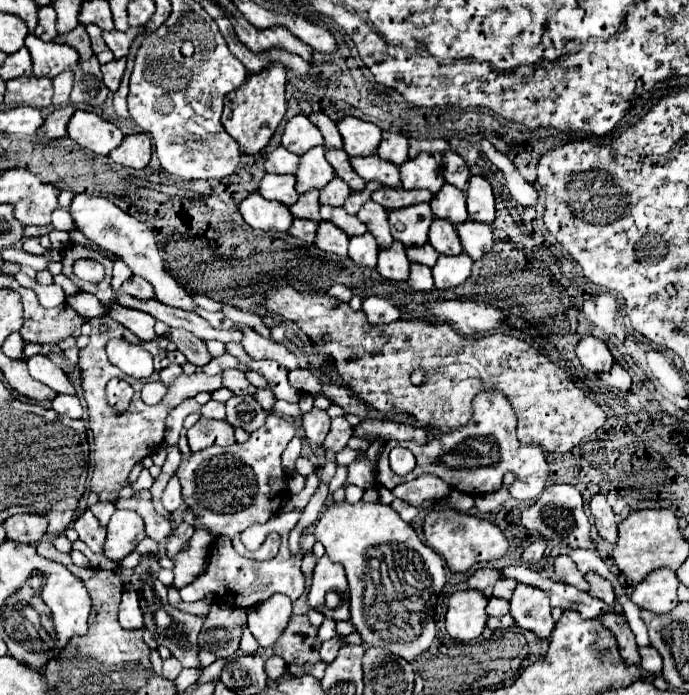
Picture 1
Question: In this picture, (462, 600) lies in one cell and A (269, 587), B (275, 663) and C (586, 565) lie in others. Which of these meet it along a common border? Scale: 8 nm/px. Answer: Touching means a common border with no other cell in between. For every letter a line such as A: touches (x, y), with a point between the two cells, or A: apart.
A: apart
B: apart
C: apart

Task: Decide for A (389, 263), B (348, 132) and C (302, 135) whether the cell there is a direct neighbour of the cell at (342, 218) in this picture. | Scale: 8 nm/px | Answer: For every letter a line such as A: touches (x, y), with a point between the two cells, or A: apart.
A: apart
B: apart
C: apart

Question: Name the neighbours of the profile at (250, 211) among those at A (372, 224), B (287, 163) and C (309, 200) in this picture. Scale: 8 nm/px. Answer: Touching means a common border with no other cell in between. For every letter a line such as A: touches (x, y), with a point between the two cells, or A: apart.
A: apart
B: apart
C: touches (291, 212)

